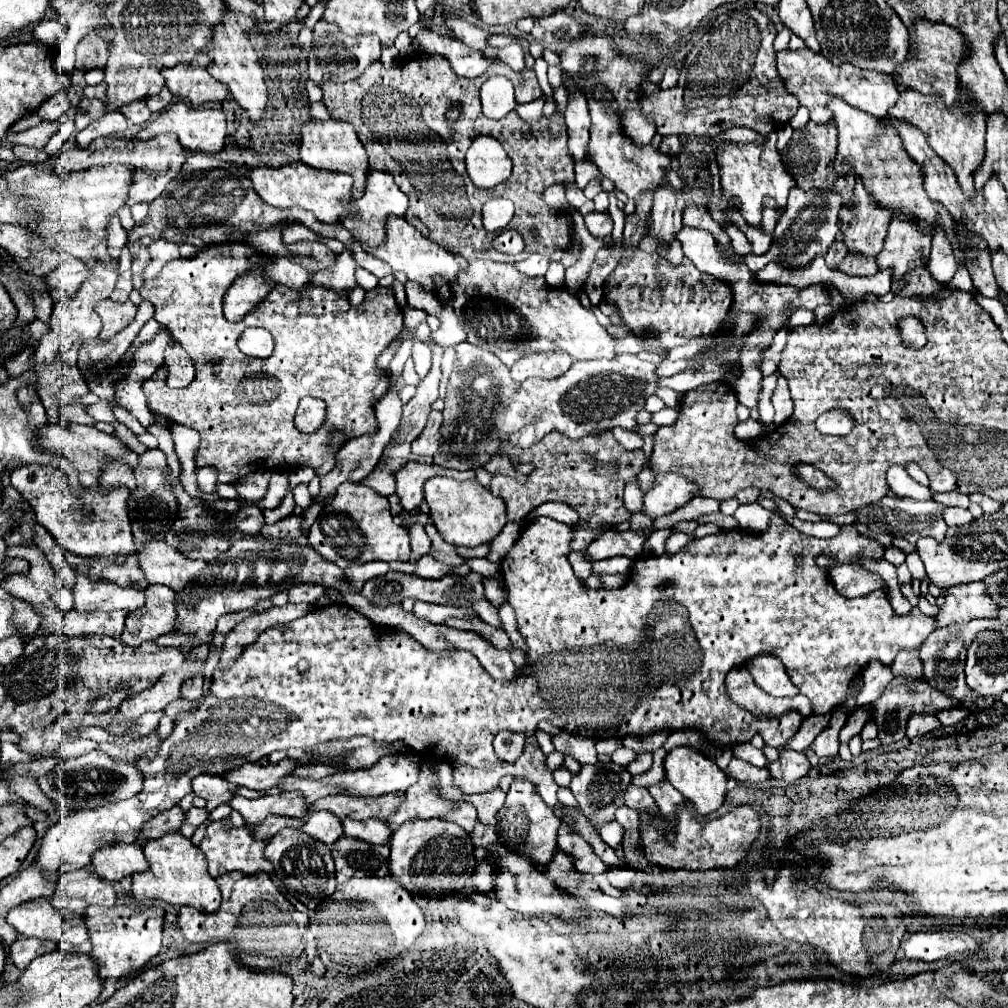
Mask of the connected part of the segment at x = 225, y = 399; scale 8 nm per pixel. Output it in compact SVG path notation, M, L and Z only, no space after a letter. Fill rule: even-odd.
M222 242L222 246L204 246L194 258L178 258L178 260L172 260L172 262L170 262L170 274L174 274L174 282L178 282L178 284L182 286L182 290L194 290L196 296L210 296L210 302L198 302L198 306L206 306L206 310L194 312L194 322L198 322L198 328L194 328L194 338L198 338L204 348L212 348L212 350L206 350L206 354L202 354L202 358L206 358L206 360L202 360L202 362L204 362L204 366L210 368L210 372L208 372L208 374L196 374L196 378L192 380L192 384L186 386L186 388L182 388L182 390L168 388L168 386L166 386L166 380L162 378L162 372L144 382L144 394L146 394L146 398L148 398L148 408L150 408L150 412L160 414L160 416L172 420L174 424L184 424L184 426L188 426L188 428L198 430L198 434L200 434L200 446L198 446L198 452L196 452L196 466L200 466L200 468L202 468L202 466L212 466L212 468L216 468L216 472L218 472L218 482L228 482L228 484L230 484L230 482L234 484L234 482L238 482L240 478L244 478L246 474L250 474L250 472L254 472L254 470L262 470L262 468L264 468L264 470L290 470L290 468L310 466L310 468L314 468L316 476L322 478L322 476L326 476L326 474L334 468L334 456L330 454L330 446L328 446L328 440L330 440L330 434L333 430L340 430L344 432L346 436L350 436L350 438L362 436L362 434L374 434L374 430L376 430L376 422L374 422L374 404L376 404L376 402L386 394L386 390L388 390L388 372L382 370L382 368L376 364L378 348L380 348L380 352L382 352L386 346L390 346L390 344L396 340L396 336L402 332L402 326L404 326L404 322L402 322L402 310L398 308L398 304L396 304L396 300L394 300L394 294L392 294L390 290L378 288L378 290L366 294L364 302L360 302L358 306L354 306L354 304L350 304L350 300L348 300L348 298L350 298L348 290L334 290L334 288L328 288L328 286L312 284L312 282L306 282L306 284L300 286L300 288L288 288L288 286L284 286L284 284L276 284L274 290L270 290L270 294L266 294L266 298L262 298L262 302L260 302L256 308L252 308L252 312L248 312L242 322L238 322L238 324L228 322L228 320L224 318L224 314L222 314L222 298L224 298L226 290L228 290L230 284L232 284L238 276L242 276L244 272L254 270L254 268L264 268L266 264L268 264L268 256L256 252L248 242ZM248 326L262 326L262 328L266 328L266 330L274 336L276 350L274 350L274 354L272 354L268 360L246 360L244 354L238 352L236 340L240 338L242 330L248 328ZM305 396L319 398L326 403L326 420L324 420L324 424L316 431L316 434L302 434L302 432L298 432L296 426L294 426L294 412L296 412L298 400Z

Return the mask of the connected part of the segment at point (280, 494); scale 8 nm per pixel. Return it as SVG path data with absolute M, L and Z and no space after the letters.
M274 472L274 476L270 478L268 492L264 494L262 500L256 502L256 506L258 506L260 510L276 508L276 506L282 502L282 498L284 498L284 494L286 494L288 488L290 488L290 486L288 486L288 474L284 474L284 472Z

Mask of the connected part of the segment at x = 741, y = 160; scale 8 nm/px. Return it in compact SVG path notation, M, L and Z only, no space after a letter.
M776 132L766 136L766 148L758 148L754 144L748 144L744 148L736 148L734 142L722 140L724 146L730 146L732 150L716 152L716 156L714 156L714 160L716 160L718 168L720 168L720 184L722 184L724 192L728 192L730 196L738 196L740 198L740 214L744 216L744 220L748 224L758 224L760 222L764 196L772 196L778 202L778 212L782 214L784 208L786 208L788 192L796 184L794 178L782 166L780 154L774 148L776 140L778 140Z

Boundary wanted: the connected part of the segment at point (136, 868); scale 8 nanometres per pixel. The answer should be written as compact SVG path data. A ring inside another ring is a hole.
M120 842L114 846L102 846L102 850L94 854L92 866L100 878L112 882L146 870L148 860L144 858L142 846L138 842L132 842L132 844Z

